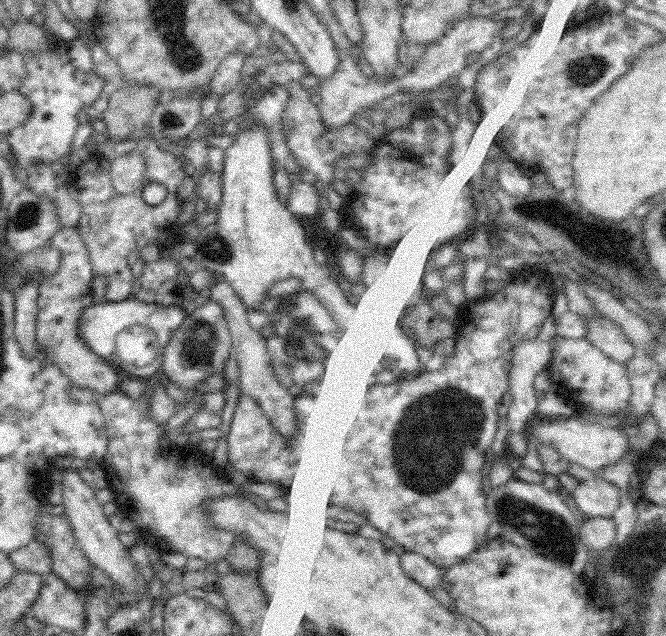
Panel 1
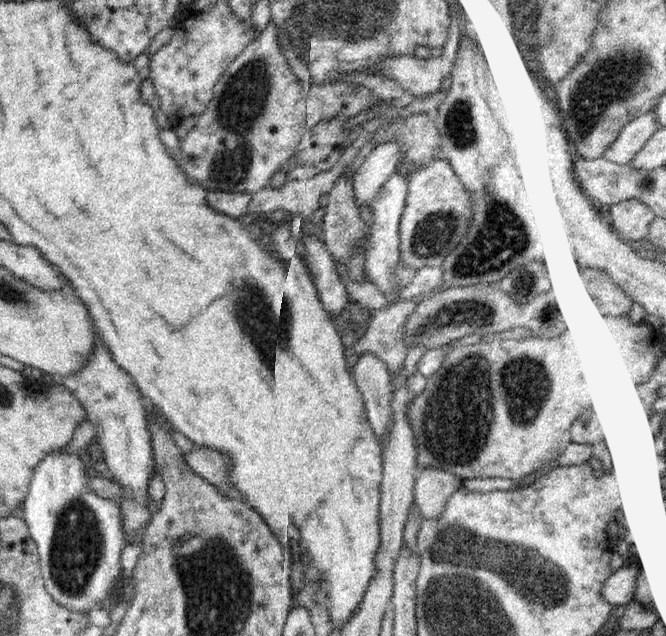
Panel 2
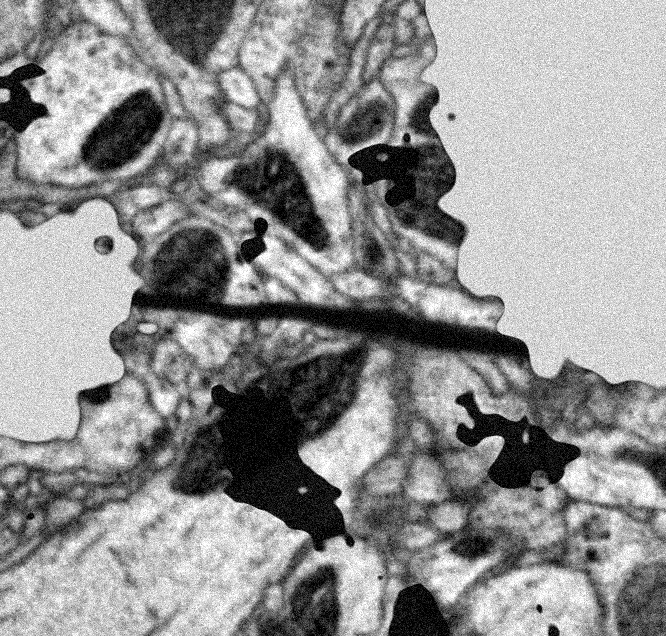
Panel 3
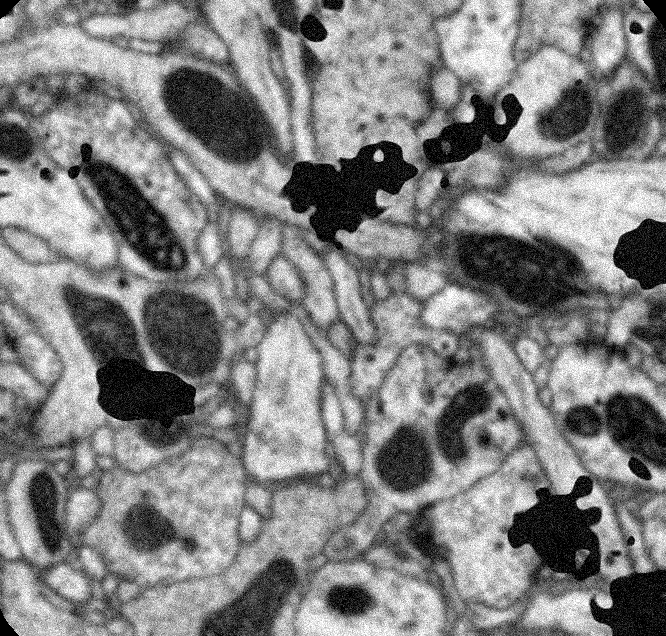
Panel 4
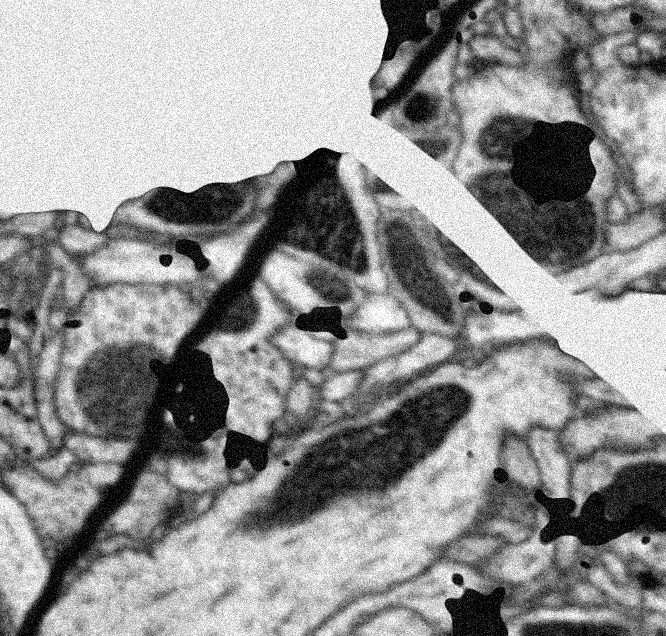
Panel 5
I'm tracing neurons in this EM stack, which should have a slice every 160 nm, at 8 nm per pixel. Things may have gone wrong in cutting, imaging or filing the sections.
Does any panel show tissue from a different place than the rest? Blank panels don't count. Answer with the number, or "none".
1

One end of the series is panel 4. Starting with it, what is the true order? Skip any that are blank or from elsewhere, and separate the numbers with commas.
4, 3, 5, 2

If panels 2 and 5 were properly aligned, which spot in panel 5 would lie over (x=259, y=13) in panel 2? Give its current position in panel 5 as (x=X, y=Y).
(x=105, y=471)

